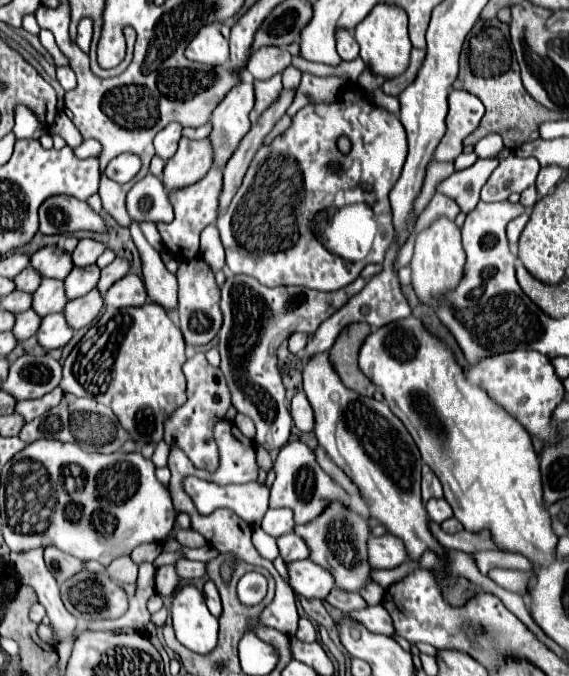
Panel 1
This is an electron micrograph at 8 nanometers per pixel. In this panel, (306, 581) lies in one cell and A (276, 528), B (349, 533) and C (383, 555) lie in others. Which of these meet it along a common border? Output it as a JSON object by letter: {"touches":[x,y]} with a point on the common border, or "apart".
{"A":"apart","B":{"touches":[326,569]},"C":"apart"}

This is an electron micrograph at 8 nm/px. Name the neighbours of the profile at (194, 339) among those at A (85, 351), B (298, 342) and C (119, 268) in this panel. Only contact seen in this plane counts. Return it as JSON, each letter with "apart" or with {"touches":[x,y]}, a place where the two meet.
{"A":{"touches":[182,334]},"B":"apart","C":"apart"}

